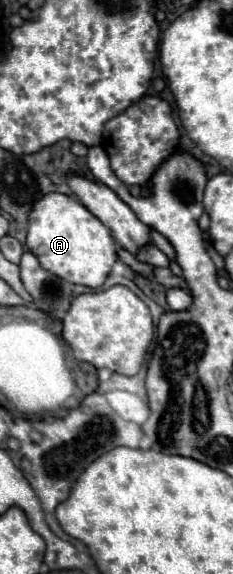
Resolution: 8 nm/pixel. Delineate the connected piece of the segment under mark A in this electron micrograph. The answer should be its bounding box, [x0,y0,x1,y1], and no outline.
[27,192,117,288]

